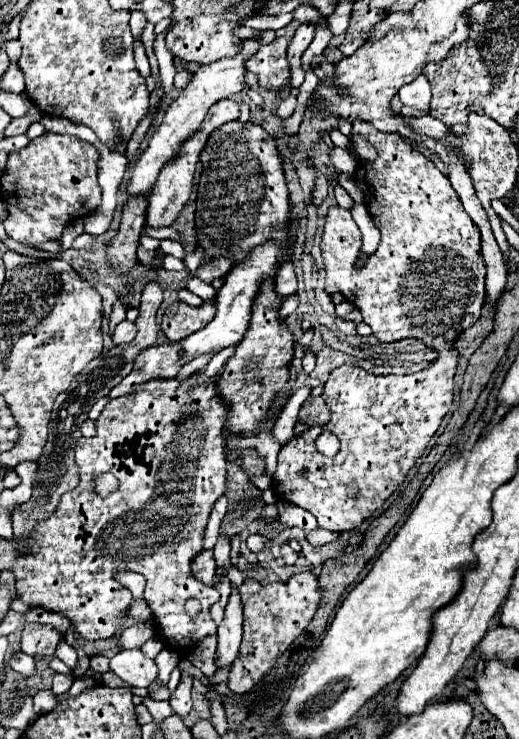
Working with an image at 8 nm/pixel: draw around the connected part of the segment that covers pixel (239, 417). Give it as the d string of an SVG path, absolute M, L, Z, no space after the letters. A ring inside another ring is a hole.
M273 279L263 283L259 297L253 303L249 329L241 339L241 343L237 345L235 355L219 375L219 393L223 401L229 403L227 429L231 433L255 431L259 421L267 415L267 409L277 397L277 393L289 381L289 363L293 357L293 345L291 333L277 319L277 305L281 303L281 297L275 293L273 283L275 283Z

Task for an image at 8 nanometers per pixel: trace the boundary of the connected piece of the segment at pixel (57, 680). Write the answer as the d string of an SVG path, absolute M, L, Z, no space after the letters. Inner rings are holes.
M56 673L53 678L51 690L55 695L67 692L75 681L76 676Z

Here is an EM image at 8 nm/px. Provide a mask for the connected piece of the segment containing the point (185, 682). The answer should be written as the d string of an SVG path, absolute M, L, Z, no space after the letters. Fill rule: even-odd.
M183 673L181 675L181 683L171 693L169 703L171 703L171 707L175 709L175 713L179 717L185 717L185 713L189 713L191 707L193 707L193 703L191 703L191 687L193 687L193 675Z

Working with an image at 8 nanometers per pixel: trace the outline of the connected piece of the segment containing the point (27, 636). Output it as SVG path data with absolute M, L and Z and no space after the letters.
M29 623L23 629L21 649L27 655L47 655L47 657L53 657L59 641L61 641L61 633L55 627L41 625L41 623Z

